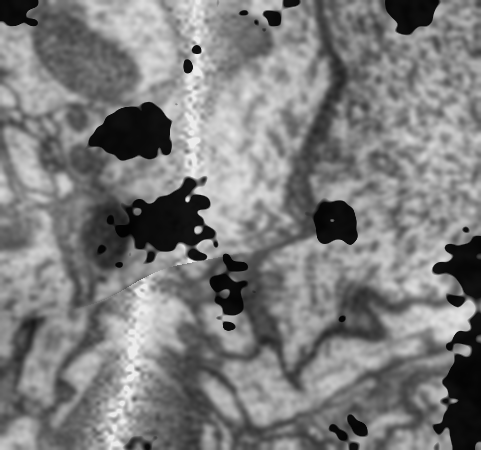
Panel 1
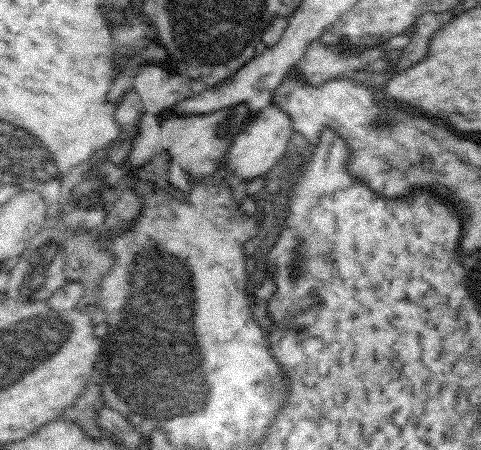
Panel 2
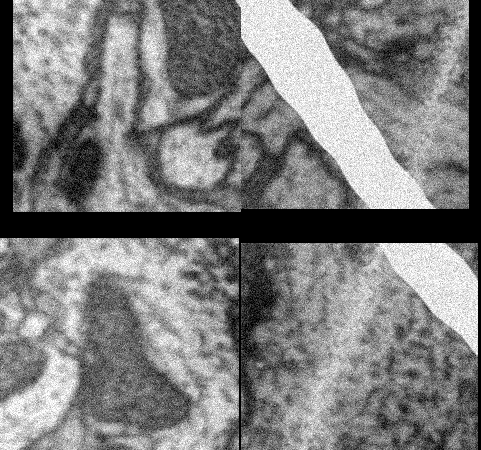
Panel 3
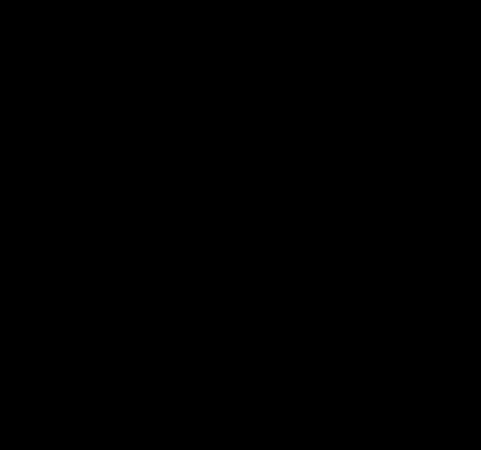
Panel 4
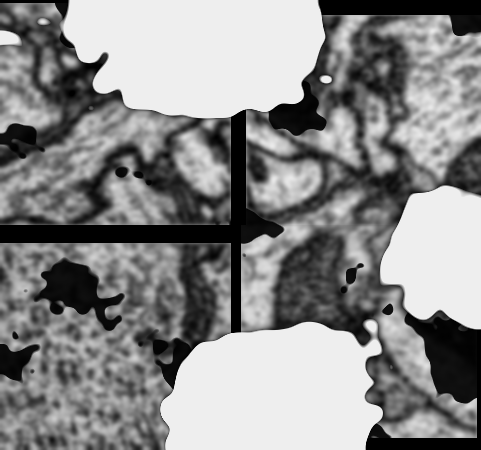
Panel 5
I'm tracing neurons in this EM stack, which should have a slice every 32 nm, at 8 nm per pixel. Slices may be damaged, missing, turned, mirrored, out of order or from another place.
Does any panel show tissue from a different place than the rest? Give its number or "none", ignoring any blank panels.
none

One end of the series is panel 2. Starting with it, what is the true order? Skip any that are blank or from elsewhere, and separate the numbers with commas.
2, 5, 3, 1

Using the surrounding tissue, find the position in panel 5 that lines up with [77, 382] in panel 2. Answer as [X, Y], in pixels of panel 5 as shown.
[409, 362]

